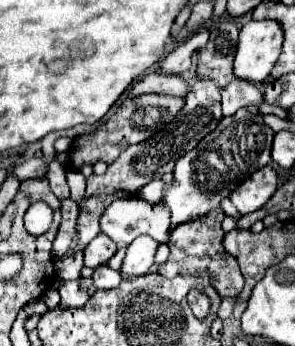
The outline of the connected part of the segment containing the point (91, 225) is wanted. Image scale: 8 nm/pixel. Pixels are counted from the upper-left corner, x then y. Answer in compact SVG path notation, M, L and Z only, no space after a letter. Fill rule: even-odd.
M197 80L197 82L193 82L189 96L185 98L183 110L179 112L179 116L175 116L175 120L171 120L171 126L167 126L161 132L157 132L155 136L151 136L151 140L143 140L143 144L129 146L113 164L109 164L109 168L103 176L91 174L87 178L85 196L79 202L79 216L77 216L77 234L83 240L75 246L71 256L59 258L55 262L57 276L63 280L79 280L81 278L79 272L83 268L83 246L89 244L89 240L97 236L99 216L103 214L103 208L107 208L107 204L111 204L117 198L127 198L127 196L137 194L137 190L141 190L149 182L161 178L163 174L173 172L175 160L179 160L179 156L183 156L189 148L195 148L207 134L211 134L215 130L215 126L221 122L221 118L223 116L221 116L219 86L211 80Z

